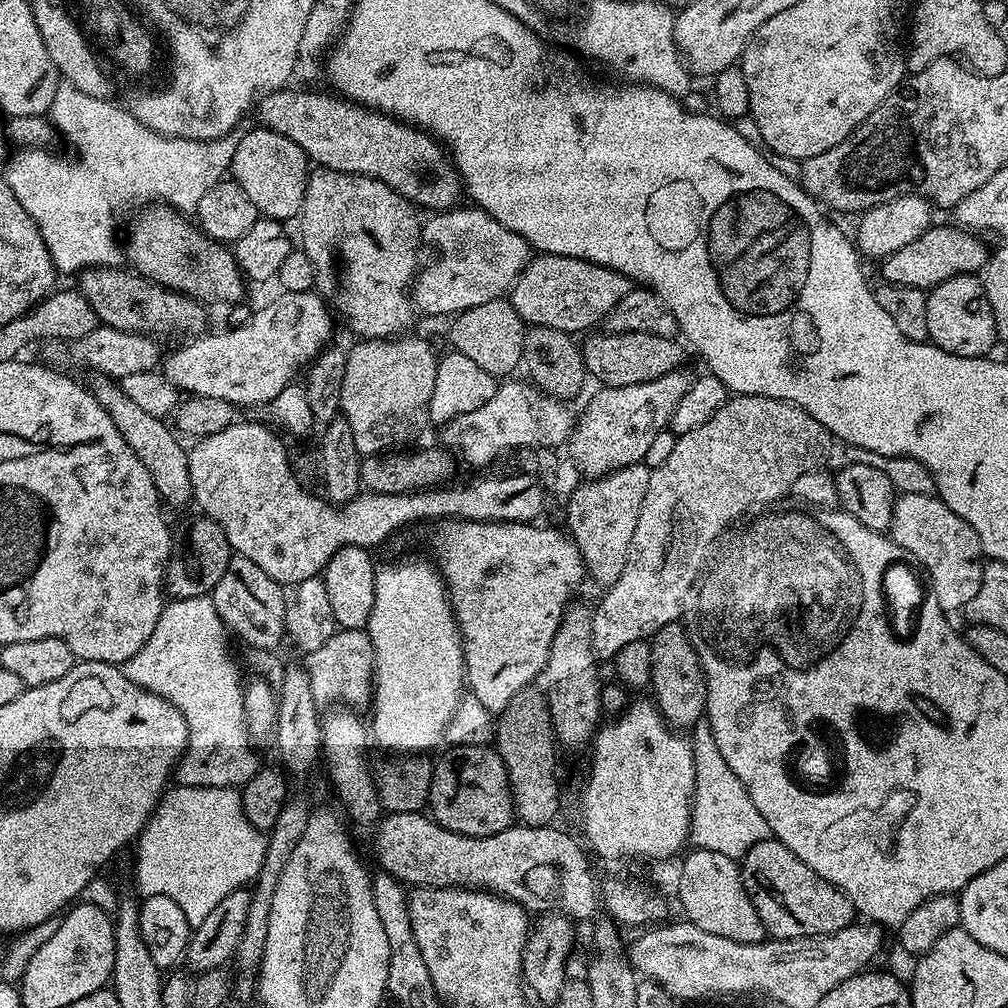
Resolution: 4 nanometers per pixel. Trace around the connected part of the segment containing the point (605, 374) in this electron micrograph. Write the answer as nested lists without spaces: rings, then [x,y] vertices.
[[[609,331],[605,335],[589,335],[589,340],[582,344],[585,373],[591,379],[593,376],[597,385],[617,388],[634,386],[638,382],[654,382],[654,378],[662,378],[662,374],[675,372],[683,365],[680,363],[684,360],[685,345],[679,339],[671,336],[660,337],[648,332]]]

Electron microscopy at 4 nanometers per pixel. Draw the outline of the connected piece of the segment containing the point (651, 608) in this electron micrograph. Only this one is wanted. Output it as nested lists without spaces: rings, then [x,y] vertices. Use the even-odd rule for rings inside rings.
[[[761,395],[732,396],[721,406],[718,411],[710,416],[694,430],[676,437],[674,450],[670,450],[666,462],[662,466],[651,469],[650,486],[646,486],[646,498],[642,498],[642,510],[638,510],[638,526],[634,526],[634,538],[630,538],[630,550],[626,554],[626,566],[622,566],[622,574],[618,582],[607,585],[604,597],[600,600],[600,605],[592,608],[592,648],[596,651],[597,657],[601,661],[611,661],[630,642],[648,640],[655,636],[662,626],[677,623],[681,619],[680,615],[684,612],[684,603],[688,600],[688,595],[697,587],[696,575],[704,568],[704,559],[708,556],[708,551],[712,548],[712,543],[735,522],[739,516],[747,514],[751,508],[760,508],[763,504],[772,504],[779,496],[788,496],[794,482],[802,474],[817,471],[824,460],[824,455],[828,452],[828,440],[830,434],[824,429],[816,418],[811,418],[801,407],[796,404],[788,403],[782,399],[762,398]]]

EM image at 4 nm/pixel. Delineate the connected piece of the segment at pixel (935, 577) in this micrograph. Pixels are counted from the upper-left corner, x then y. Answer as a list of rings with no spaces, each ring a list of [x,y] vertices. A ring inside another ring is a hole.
[[[900,494],[892,511],[890,538],[902,550],[910,550],[926,573],[930,590],[938,598],[938,606],[946,614],[967,609],[970,598],[982,586],[986,557],[978,534],[954,510],[947,508],[933,494]]]

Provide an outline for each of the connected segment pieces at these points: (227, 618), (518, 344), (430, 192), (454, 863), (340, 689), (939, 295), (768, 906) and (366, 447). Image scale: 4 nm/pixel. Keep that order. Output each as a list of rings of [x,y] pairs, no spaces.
[[[233,555],[226,566],[222,578],[218,578],[218,586],[210,594],[214,610],[224,627],[233,637],[237,636],[244,644],[249,644],[252,650],[276,650],[280,639],[285,639],[285,589],[266,570],[254,566],[250,558]]]
[[[501,298],[482,302],[482,306],[474,306],[459,313],[452,322],[451,347],[466,354],[466,358],[470,358],[476,365],[482,366],[486,374],[497,378],[508,378],[513,375],[511,372],[515,368],[521,367],[524,359],[522,346],[526,325],[523,318],[514,310],[511,299]]]
[[[285,86],[279,88],[277,92],[267,92],[265,96],[260,97],[258,101],[258,112],[260,108],[259,123],[263,125],[263,127],[282,134],[282,138],[290,138],[290,142],[297,144],[299,148],[306,153],[309,161],[311,161],[313,165],[330,172],[349,172],[350,174],[358,174],[359,176],[369,176],[378,182],[386,182],[386,186],[390,186],[395,192],[402,194],[413,206],[420,210],[423,210],[423,208],[432,208],[428,210],[431,210],[433,213],[438,213],[449,208],[457,207],[457,205],[461,203],[462,181],[460,179],[460,173],[456,171],[456,165],[453,164],[452,157],[448,155],[436,137],[429,136],[428,133],[422,131],[421,128],[415,128],[413,124],[405,124],[404,121],[398,120],[394,116],[387,116],[384,112],[377,112],[373,109],[365,108],[363,104],[353,104],[351,100],[345,100],[339,95],[331,94],[332,96],[327,96],[324,92],[299,92],[298,89],[292,87],[293,86]]]
[[[423,811],[390,812],[377,825],[376,854],[383,871],[405,886],[487,890],[520,904],[529,914],[558,912],[573,922],[588,920],[600,904],[596,876],[588,865],[581,841],[556,827],[513,826],[489,836],[463,836],[446,830]]]
[[[358,629],[336,630],[332,637],[322,643],[318,650],[307,653],[303,657],[302,667],[308,672],[310,694],[314,694],[317,706],[343,706],[353,710],[367,705],[372,698],[372,643],[367,631]]]
[[[965,274],[946,278],[946,282],[931,288],[926,302],[926,330],[928,340],[950,354],[987,357],[991,353],[988,351],[998,344],[998,337],[994,310],[990,310],[986,299],[983,279],[976,274]]]
[[[769,838],[751,846],[748,853],[739,861],[742,882],[746,886],[746,894],[750,894],[750,902],[754,902],[754,910],[758,910],[758,918],[762,918],[762,926],[769,937],[778,940],[802,938],[803,936],[825,936],[834,934],[854,922],[854,909],[850,898],[842,894],[826,878],[814,874],[802,858],[798,858],[778,839]]]
[[[412,335],[386,340],[361,339],[347,349],[340,412],[349,424],[361,457],[405,447],[424,427],[429,427],[428,407],[430,394],[434,394],[438,356],[422,337]]]

